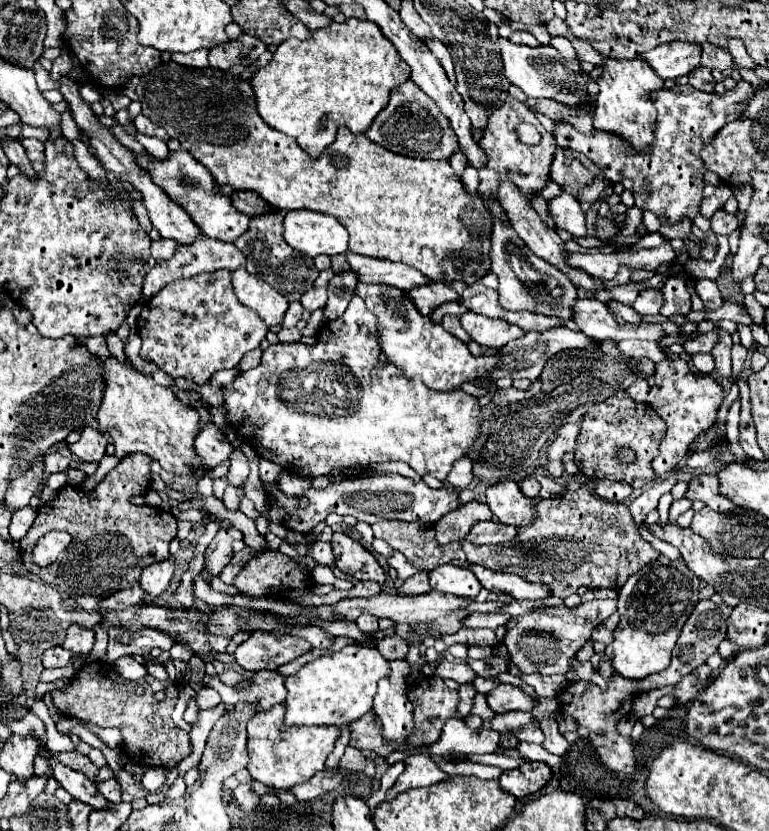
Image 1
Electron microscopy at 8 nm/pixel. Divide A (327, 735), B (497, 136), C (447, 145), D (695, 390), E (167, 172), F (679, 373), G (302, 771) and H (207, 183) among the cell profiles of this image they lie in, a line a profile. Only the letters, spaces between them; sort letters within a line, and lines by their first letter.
A G
B
C
D F
E H

